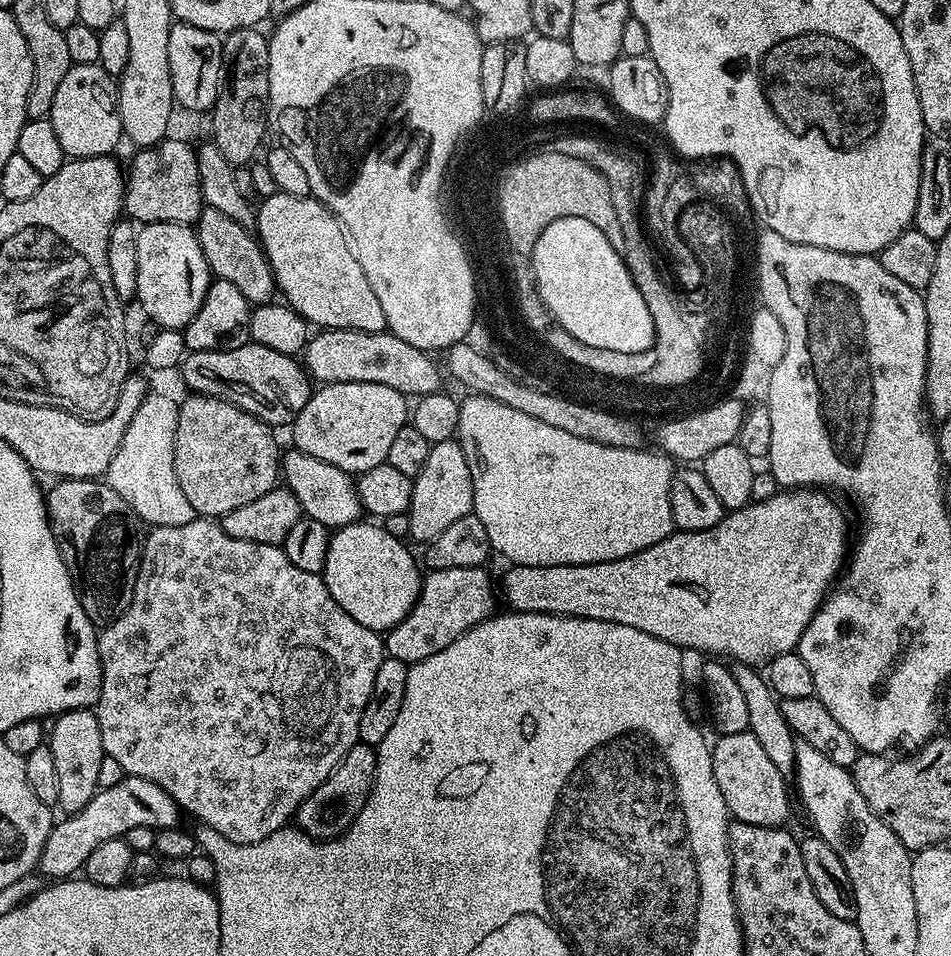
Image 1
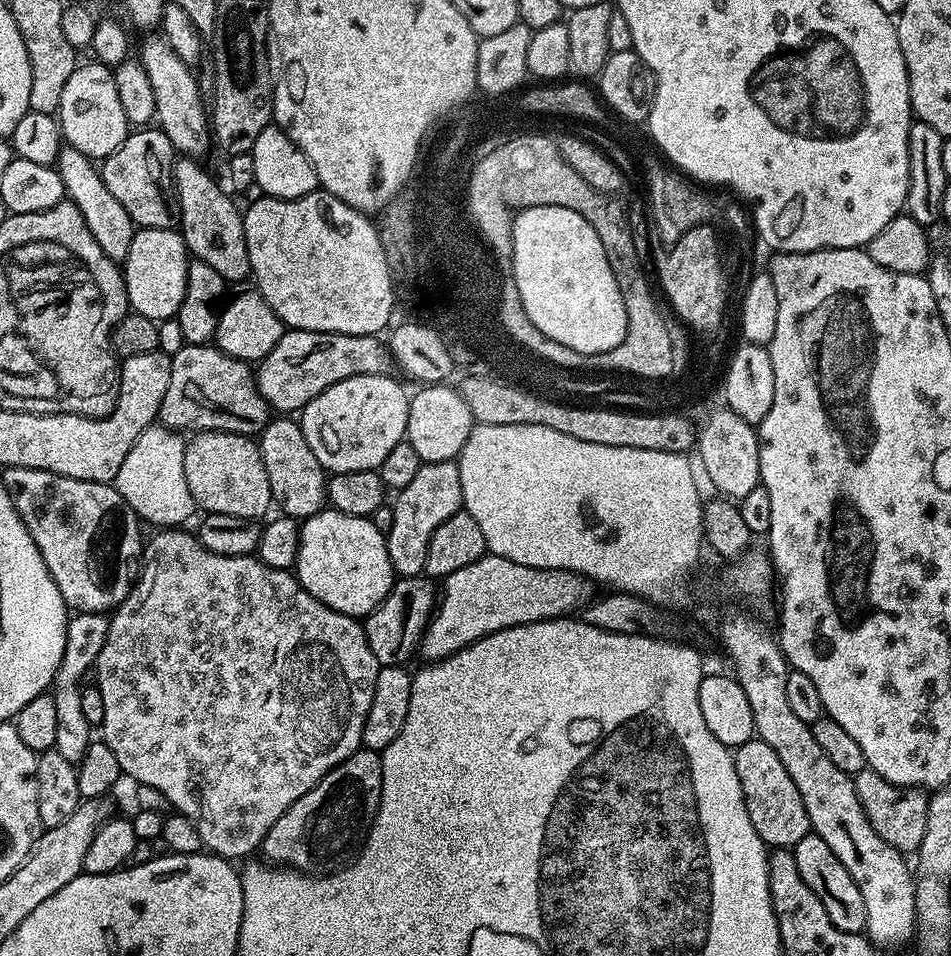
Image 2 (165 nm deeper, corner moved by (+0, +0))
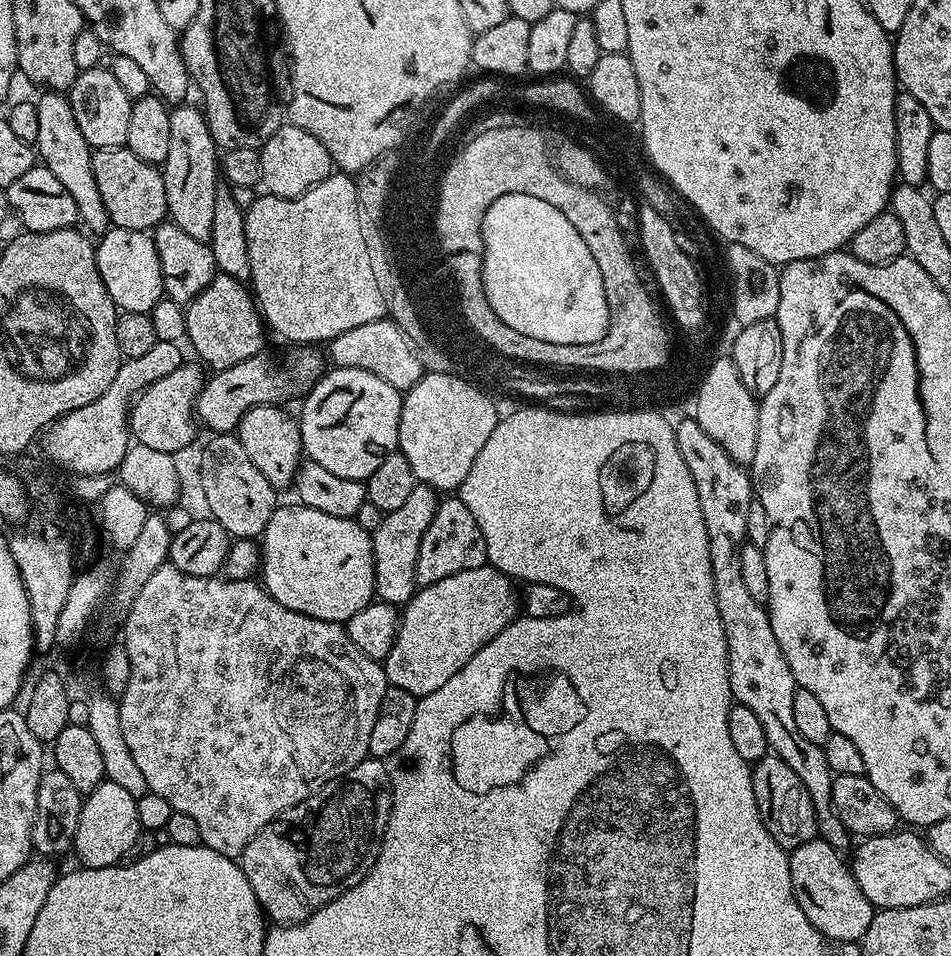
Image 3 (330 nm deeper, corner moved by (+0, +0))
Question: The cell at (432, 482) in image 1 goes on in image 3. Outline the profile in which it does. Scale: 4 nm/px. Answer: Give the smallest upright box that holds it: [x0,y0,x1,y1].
[372,482,441,606]

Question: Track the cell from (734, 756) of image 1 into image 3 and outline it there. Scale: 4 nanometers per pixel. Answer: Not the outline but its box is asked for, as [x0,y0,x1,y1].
[751,754,817,850]

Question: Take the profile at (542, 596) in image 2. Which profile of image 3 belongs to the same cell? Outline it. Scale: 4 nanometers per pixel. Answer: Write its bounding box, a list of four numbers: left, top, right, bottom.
[382,566,522,696]

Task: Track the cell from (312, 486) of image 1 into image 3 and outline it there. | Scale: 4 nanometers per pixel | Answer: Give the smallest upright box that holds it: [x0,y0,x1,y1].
[234,404,305,490]

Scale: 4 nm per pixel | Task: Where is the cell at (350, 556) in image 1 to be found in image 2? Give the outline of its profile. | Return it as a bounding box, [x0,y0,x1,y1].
[294,507,394,618]

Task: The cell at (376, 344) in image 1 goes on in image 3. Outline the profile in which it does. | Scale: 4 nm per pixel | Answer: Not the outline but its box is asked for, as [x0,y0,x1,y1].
[196,346,326,434]

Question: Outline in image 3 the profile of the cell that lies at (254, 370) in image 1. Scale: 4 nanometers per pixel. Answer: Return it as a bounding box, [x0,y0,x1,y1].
[128,363,206,454]

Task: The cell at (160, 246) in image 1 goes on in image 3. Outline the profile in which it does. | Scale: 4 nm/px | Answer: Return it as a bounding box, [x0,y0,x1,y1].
[96,227,165,313]

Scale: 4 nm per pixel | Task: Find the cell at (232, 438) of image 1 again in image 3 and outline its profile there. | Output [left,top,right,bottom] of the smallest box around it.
[200,434,278,540]

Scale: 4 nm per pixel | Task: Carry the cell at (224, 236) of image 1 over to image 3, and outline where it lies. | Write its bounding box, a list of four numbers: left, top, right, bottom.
[162,106,222,242]

